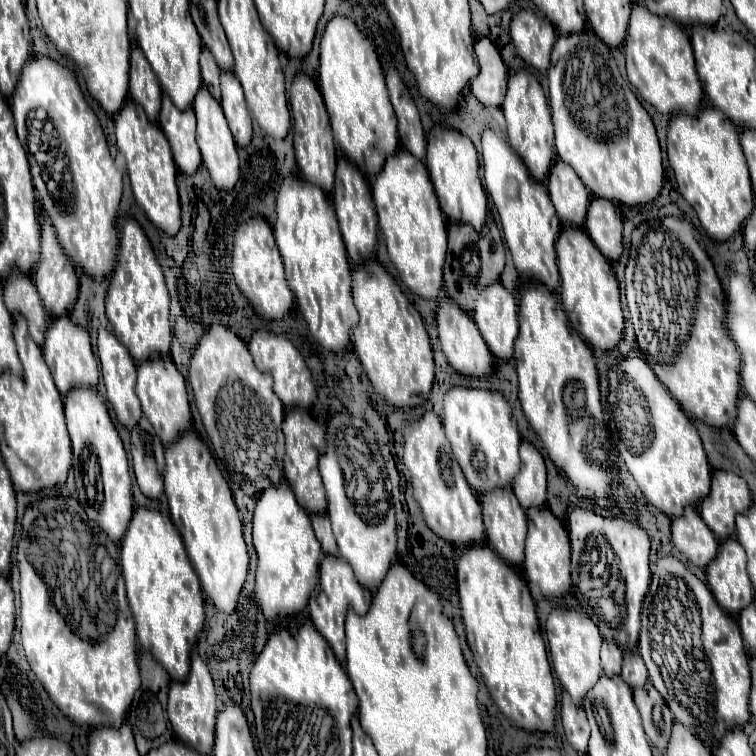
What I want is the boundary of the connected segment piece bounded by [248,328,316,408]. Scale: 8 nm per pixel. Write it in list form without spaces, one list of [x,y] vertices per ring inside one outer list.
[[[256,330],[252,338],[248,340],[248,350],[254,358],[254,364],[260,372],[270,372],[274,376],[274,392],[282,400],[284,406],[298,406],[298,408],[310,408],[316,400],[316,386],[312,380],[312,374],[298,352],[298,348],[290,342],[290,338],[274,334],[270,330]]]

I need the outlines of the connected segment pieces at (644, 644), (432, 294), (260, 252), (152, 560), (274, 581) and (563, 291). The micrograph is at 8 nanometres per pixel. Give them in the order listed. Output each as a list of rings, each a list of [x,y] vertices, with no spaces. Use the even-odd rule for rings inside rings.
[[[664,556],[656,562],[656,572],[652,574],[652,584],[642,604],[642,630],[638,652],[646,662],[650,682],[664,696],[674,718],[680,724],[688,726],[710,750],[720,744],[720,738],[726,734],[726,730],[736,724],[742,726],[750,720],[750,668],[740,628],[736,620],[716,604],[708,586],[674,556]]]
[[[408,150],[388,156],[382,172],[372,182],[372,196],[386,238],[390,260],[402,282],[422,298],[436,298],[442,290],[442,266],[446,256],[446,224],[436,200],[426,166]]]
[[[262,216],[256,220],[246,220],[234,232],[234,248],[232,248],[232,272],[240,292],[250,300],[250,304],[264,318],[276,320],[282,318],[294,304],[292,290],[288,288],[284,276],[284,264],[280,260],[280,252],[276,248],[276,238],[272,236],[272,226]]]
[[[146,506],[136,508],[122,540],[120,564],[136,620],[138,644],[154,654],[172,680],[186,680],[190,652],[204,626],[204,594],[170,516]]]
[[[282,480],[278,486],[272,486],[260,494],[254,508],[254,548],[258,552],[258,568],[256,568],[256,598],[262,606],[266,620],[276,622],[280,616],[292,620],[298,612],[302,612],[308,604],[310,594],[318,584],[318,562],[320,562],[320,542],[312,532],[310,516],[300,504],[296,504],[296,496],[288,482]]]
[[[564,226],[556,240],[556,256],[560,268],[560,302],[578,334],[600,350],[612,350],[624,331],[624,316],[620,302],[620,288],[612,264],[588,240],[584,228]]]

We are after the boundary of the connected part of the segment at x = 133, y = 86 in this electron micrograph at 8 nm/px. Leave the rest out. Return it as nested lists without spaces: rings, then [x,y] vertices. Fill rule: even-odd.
[[[132,48],[132,58],[130,58],[130,96],[140,104],[148,116],[148,120],[156,122],[156,116],[160,112],[160,98],[162,98],[162,88],[148,64],[144,60],[144,52],[140,48]]]

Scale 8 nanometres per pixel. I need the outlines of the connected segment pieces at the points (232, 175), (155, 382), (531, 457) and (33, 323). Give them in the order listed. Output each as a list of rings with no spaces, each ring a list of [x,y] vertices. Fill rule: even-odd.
[[[206,86],[200,88],[200,92],[196,94],[194,100],[194,112],[198,118],[198,146],[202,150],[202,164],[210,170],[212,182],[222,188],[222,190],[230,190],[236,184],[236,166],[238,166],[238,152],[236,152],[236,142],[234,136],[228,128],[228,122],[224,118],[224,112],[220,108],[220,102],[208,92]]]
[[[156,358],[156,360],[146,360],[138,366],[138,384],[136,384],[136,394],[142,402],[142,412],[154,426],[156,434],[164,444],[174,442],[188,426],[190,422],[190,402],[188,402],[188,392],[186,392],[186,382],[184,376],[178,372],[176,364],[172,364],[170,358]]]
[[[522,440],[520,444],[520,460],[522,466],[512,482],[512,488],[524,510],[530,506],[542,508],[546,504],[546,462],[528,440]]]
[[[14,272],[6,282],[4,302],[10,312],[20,312],[28,320],[30,336],[34,338],[34,342],[38,346],[42,346],[48,318],[46,318],[46,312],[40,304],[40,298],[38,298],[38,292],[36,292],[32,280],[24,274]]]

